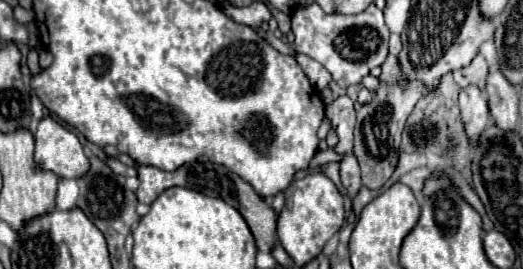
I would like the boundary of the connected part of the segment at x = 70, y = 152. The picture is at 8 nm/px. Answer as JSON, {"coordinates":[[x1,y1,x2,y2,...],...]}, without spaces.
{"coordinates":[[44,116,38,124,38,130,34,134,34,140,36,140,36,148,34,148,34,160,36,164,42,168,42,170,50,170,54,172,56,176,60,178,80,178,88,172,90,168,90,162,88,158,84,156,82,152,82,144,78,140,78,136,64,128,60,122,56,122,54,118,50,116]]}

